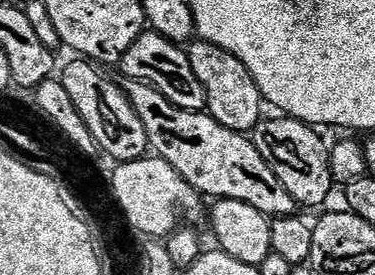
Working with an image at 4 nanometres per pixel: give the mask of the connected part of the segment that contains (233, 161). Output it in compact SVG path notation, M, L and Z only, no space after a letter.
M119 74L116 79L118 88L128 97L132 109L136 109L136 117L144 125L144 133L148 133L149 150L157 158L168 161L184 181L199 195L211 200L231 199L244 201L260 213L269 215L271 220L283 219L295 214L300 205L284 189L280 177L272 173L268 161L260 157L260 149L256 149L253 138L241 131L233 131L220 121L216 121L206 111L189 111L180 109L161 95L152 85L144 85L144 81L136 81L132 77Z

